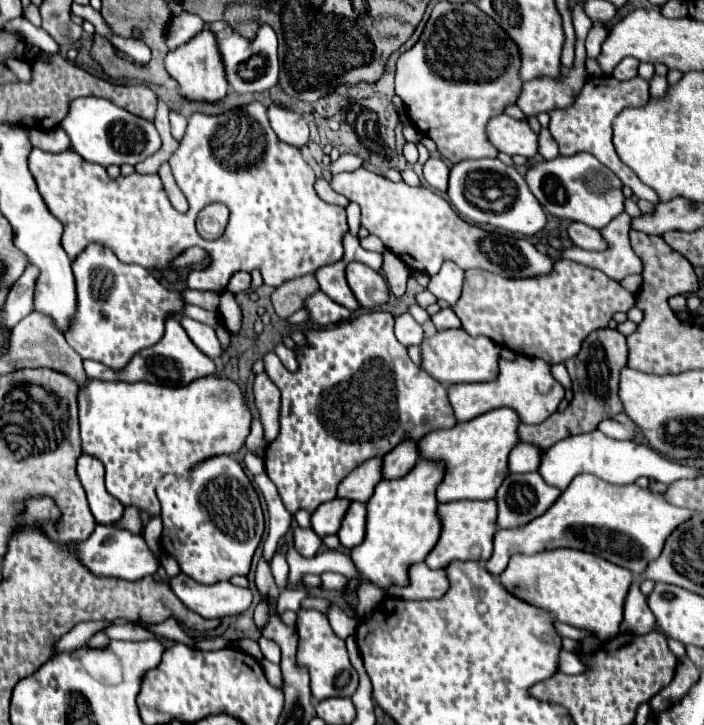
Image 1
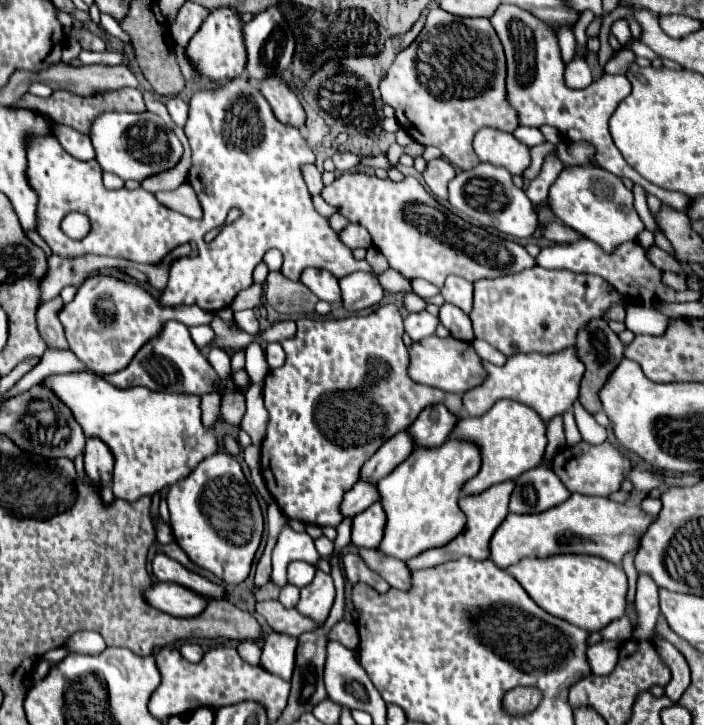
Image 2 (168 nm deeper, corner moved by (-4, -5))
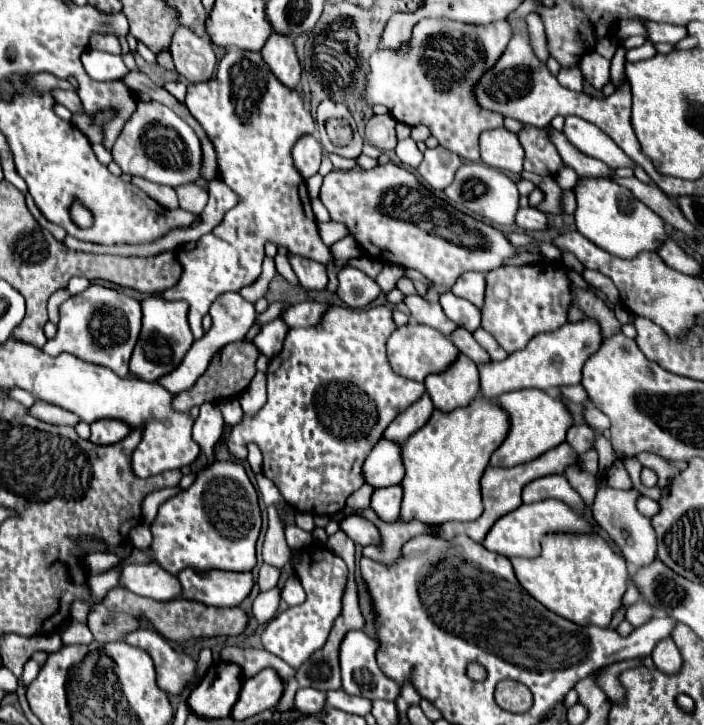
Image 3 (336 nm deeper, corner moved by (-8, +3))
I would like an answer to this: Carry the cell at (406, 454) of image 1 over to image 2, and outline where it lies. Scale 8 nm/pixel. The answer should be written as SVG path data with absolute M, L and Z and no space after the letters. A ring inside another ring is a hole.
M436 403L432 407L426 407L418 415L416 423L412 423L410 427L410 433L414 437L416 447L434 447L442 445L450 437L456 423L458 417L446 405Z

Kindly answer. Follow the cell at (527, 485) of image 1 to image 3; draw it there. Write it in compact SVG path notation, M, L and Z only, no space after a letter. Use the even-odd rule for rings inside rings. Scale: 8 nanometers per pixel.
M558 473L546 475L546 477L538 477L538 479L530 481L524 487L524 491L522 491L522 503L536 503L536 501L544 501L544 499L550 499L550 497L568 503L576 511L584 511L586 509L584 501L570 487L570 483L566 481L566 477L558 475Z

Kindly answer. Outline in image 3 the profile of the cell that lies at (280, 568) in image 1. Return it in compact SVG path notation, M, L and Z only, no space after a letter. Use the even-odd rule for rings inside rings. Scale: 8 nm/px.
M294 575L288 577L288 581L286 581L284 589L282 589L282 599L284 599L290 607L304 603L304 587L300 585L300 581L298 581Z

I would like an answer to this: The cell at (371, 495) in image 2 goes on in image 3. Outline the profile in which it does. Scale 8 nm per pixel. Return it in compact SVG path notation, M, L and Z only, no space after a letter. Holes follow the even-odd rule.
M380 439L370 451L362 475L364 483L372 483L374 489L398 485L404 477L400 447L388 439Z

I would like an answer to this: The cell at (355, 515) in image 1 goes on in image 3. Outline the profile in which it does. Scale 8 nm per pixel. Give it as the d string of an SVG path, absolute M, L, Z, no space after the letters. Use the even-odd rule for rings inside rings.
M394 485L376 489L370 507L378 515L378 519L384 519L384 523L394 523L400 513L400 501L402 501L402 487Z

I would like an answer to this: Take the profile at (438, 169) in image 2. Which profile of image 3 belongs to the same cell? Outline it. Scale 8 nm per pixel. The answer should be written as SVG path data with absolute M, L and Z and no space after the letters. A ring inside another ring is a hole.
M438 145L436 149L426 149L424 161L418 165L418 173L430 187L446 189L452 183L460 165L462 159L456 153Z

